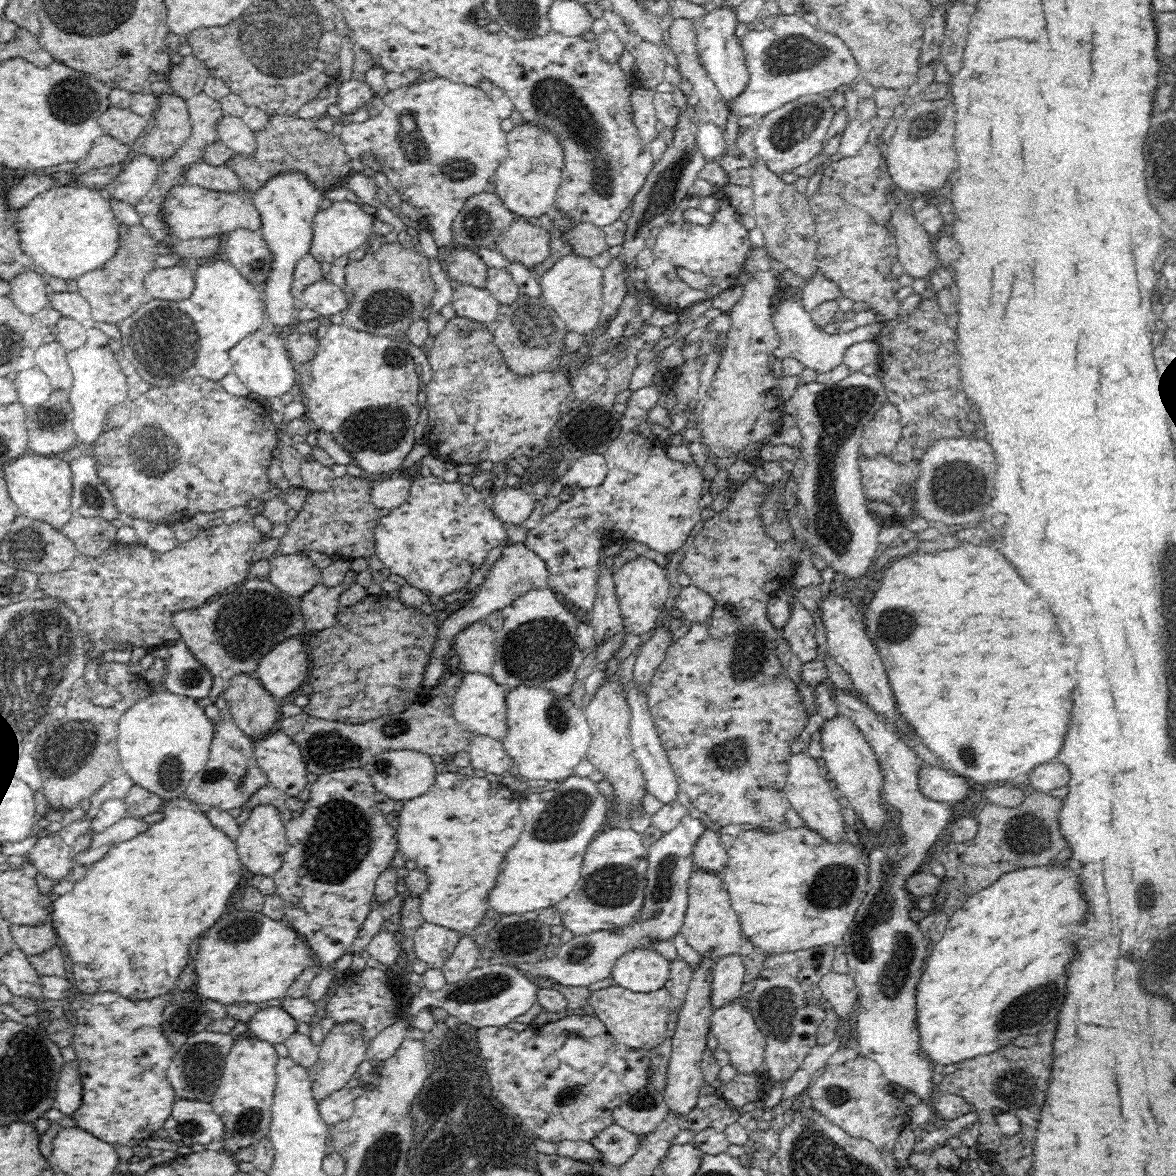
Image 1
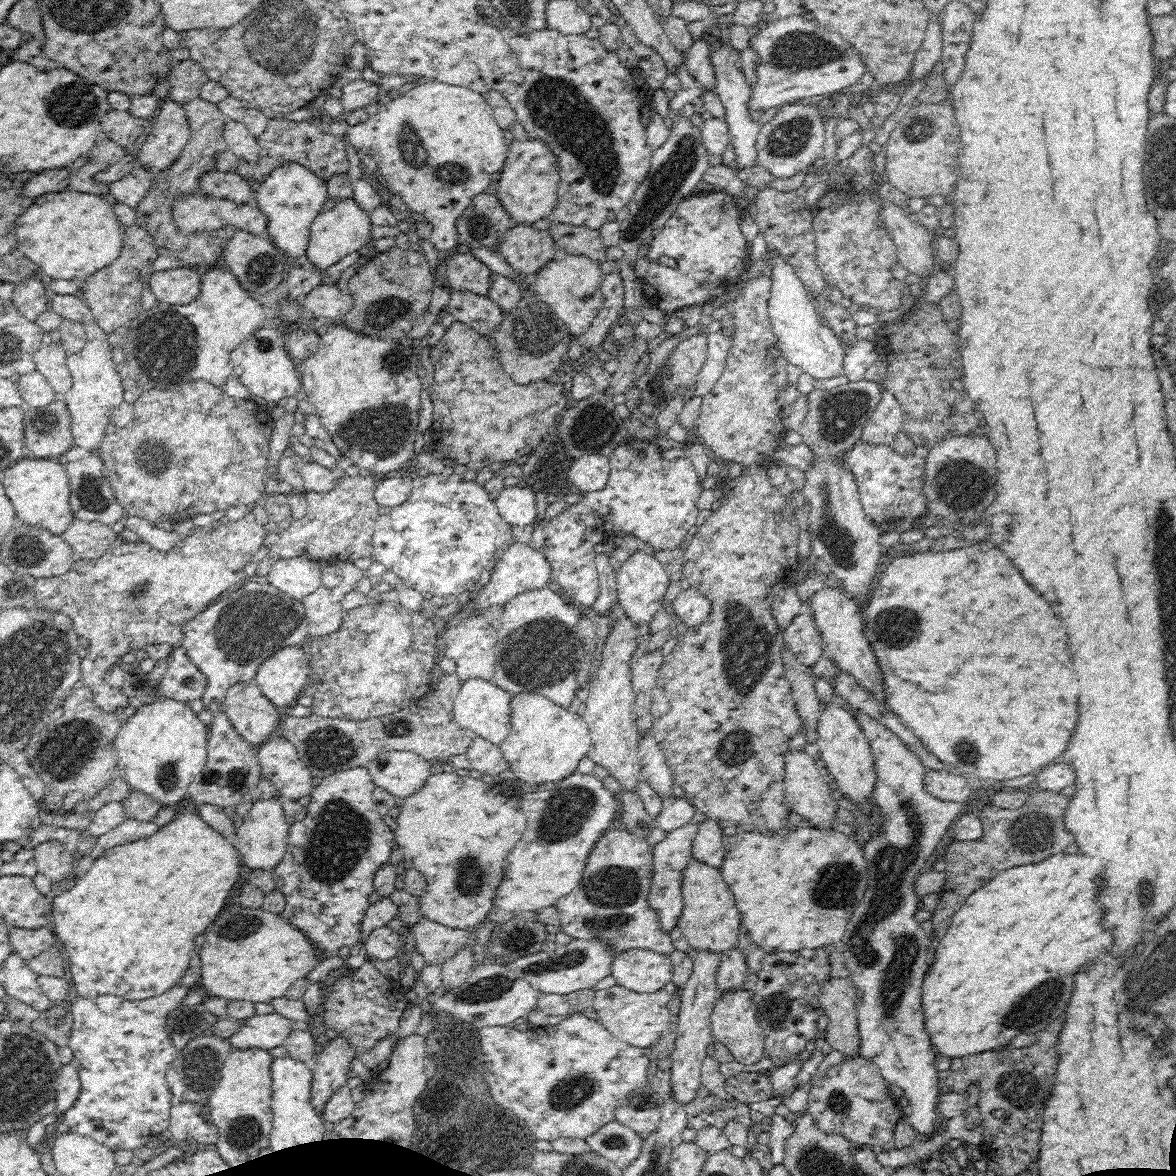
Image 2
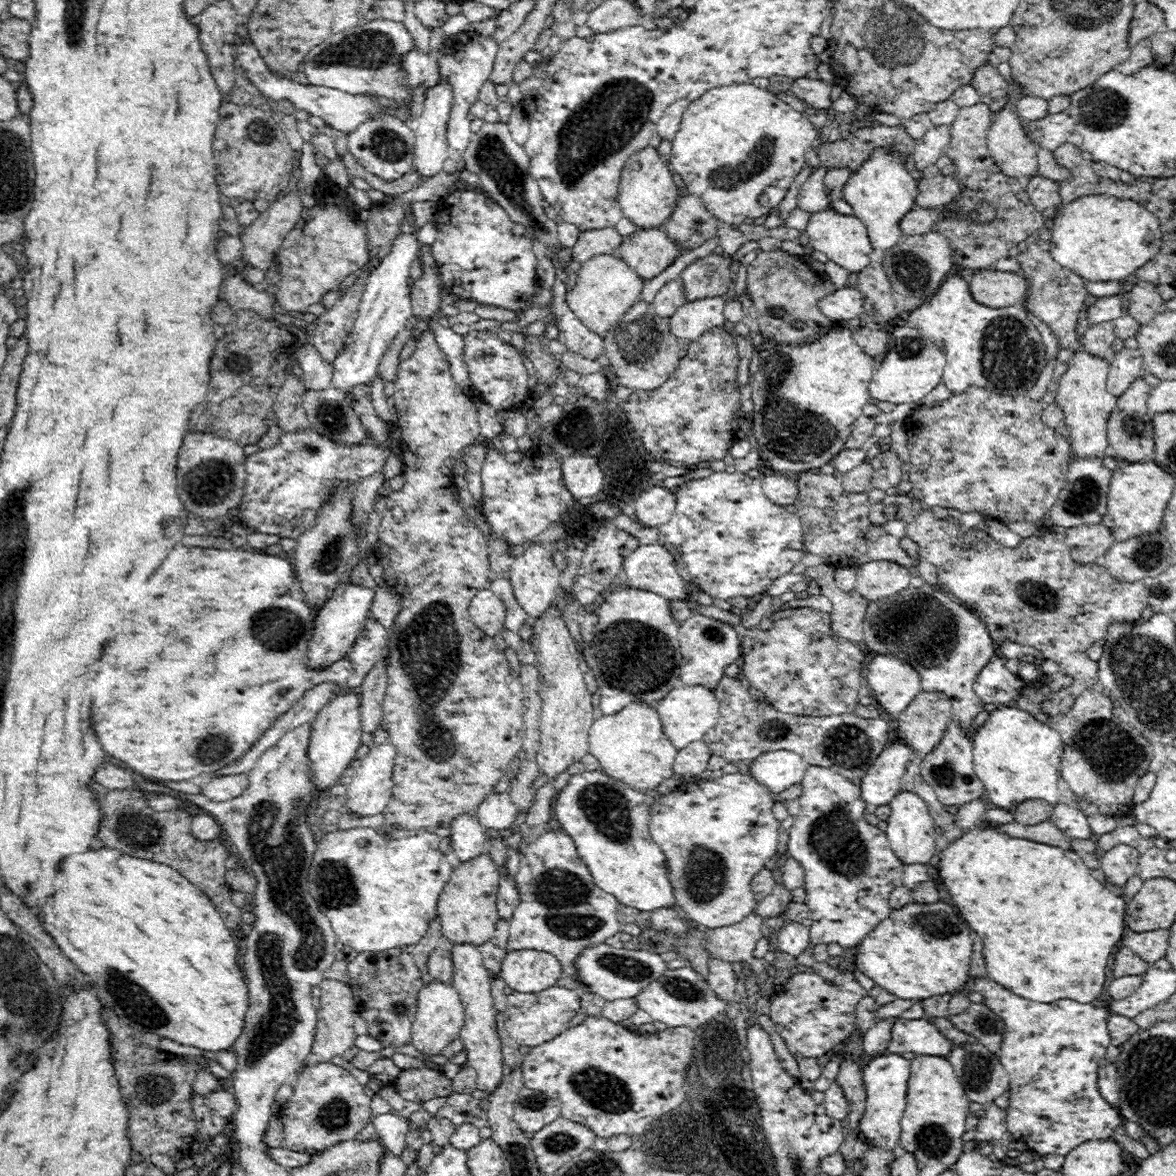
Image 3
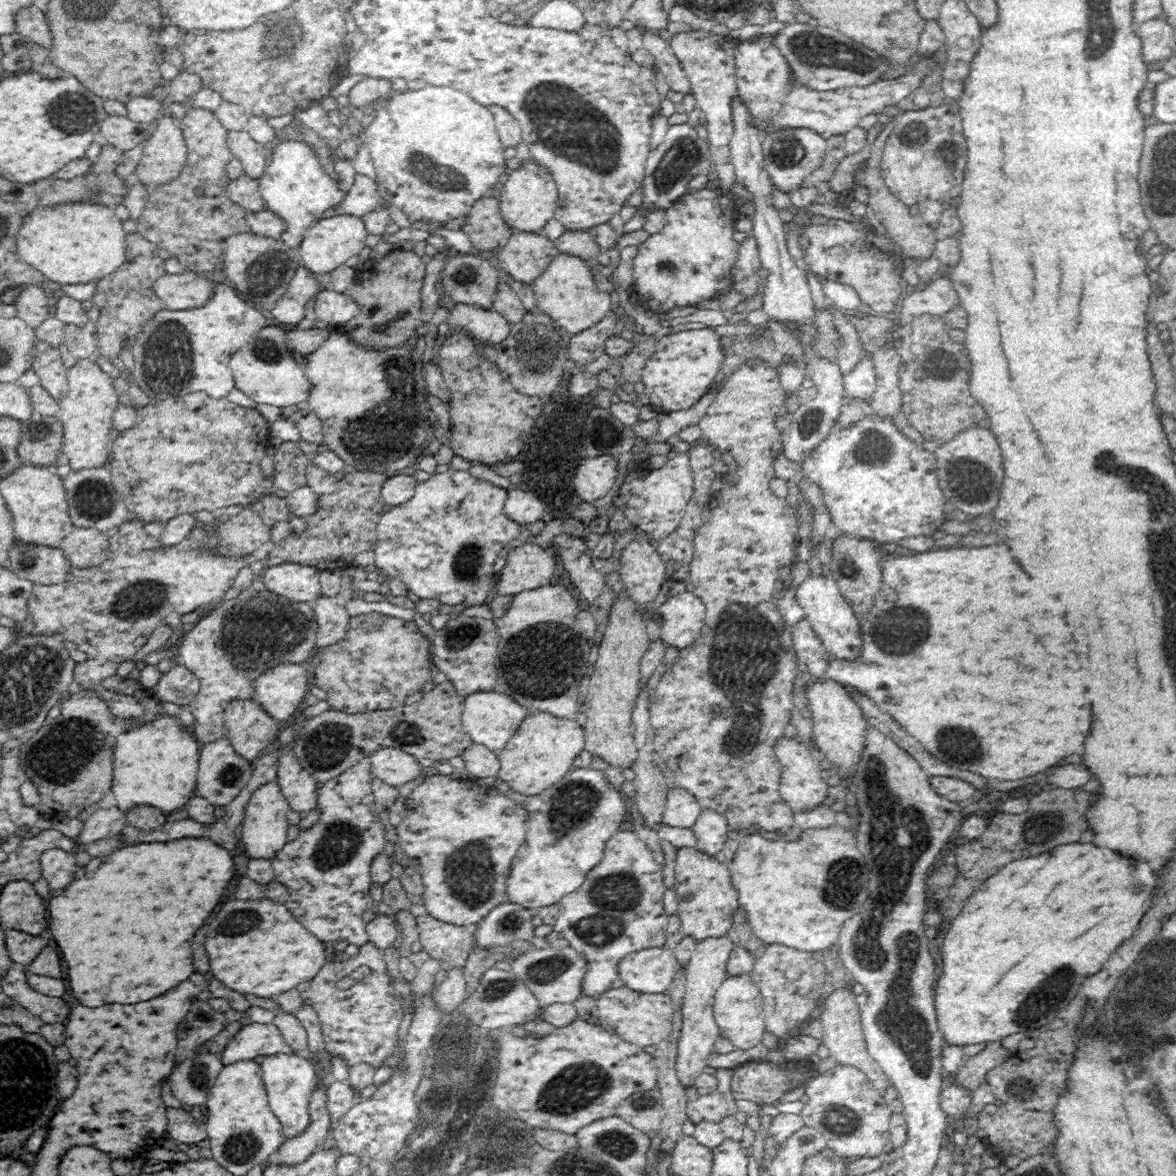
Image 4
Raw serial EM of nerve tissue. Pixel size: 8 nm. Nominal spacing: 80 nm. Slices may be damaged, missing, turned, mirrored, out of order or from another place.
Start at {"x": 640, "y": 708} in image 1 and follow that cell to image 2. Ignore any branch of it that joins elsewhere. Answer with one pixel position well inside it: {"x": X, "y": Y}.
{"x": 655, "y": 768}

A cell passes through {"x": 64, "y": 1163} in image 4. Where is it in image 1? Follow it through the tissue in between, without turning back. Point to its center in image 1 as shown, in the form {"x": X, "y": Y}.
{"x": 81, "y": 1155}

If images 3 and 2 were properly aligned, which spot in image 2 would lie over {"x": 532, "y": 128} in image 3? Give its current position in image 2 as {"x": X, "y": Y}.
{"x": 643, "y": 128}

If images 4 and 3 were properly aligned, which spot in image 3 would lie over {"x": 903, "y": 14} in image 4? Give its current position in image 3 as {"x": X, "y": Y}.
{"x": 272, "y": 14}

